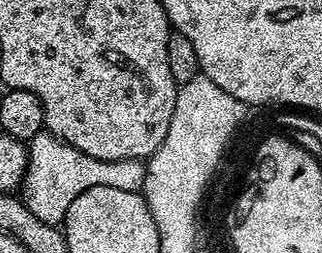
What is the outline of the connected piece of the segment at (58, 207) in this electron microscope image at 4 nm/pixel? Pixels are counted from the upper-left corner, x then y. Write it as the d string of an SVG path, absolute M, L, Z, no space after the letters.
M42 132L34 136L26 146L28 167L22 183L22 199L38 219L46 224L59 227L66 212L82 192L90 188L122 188L122 192L143 191L146 180L146 165L141 159L134 160L94 160L86 152L78 152L53 134Z

